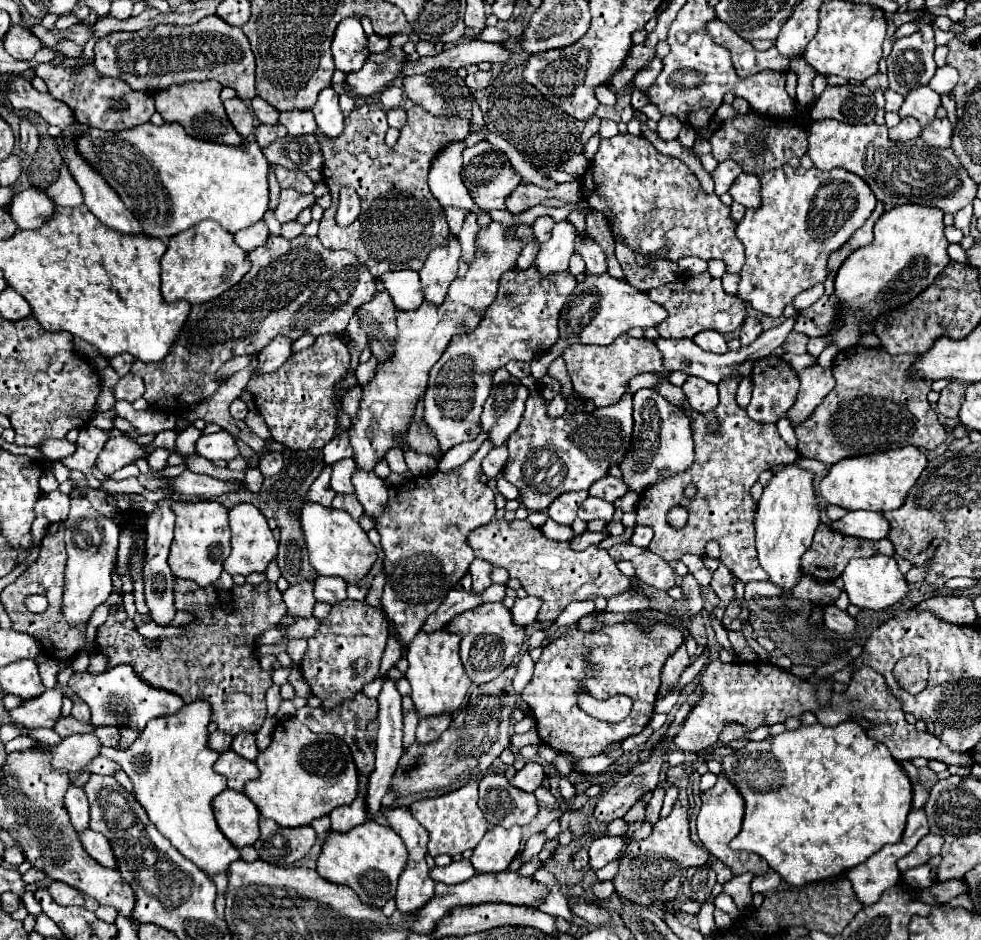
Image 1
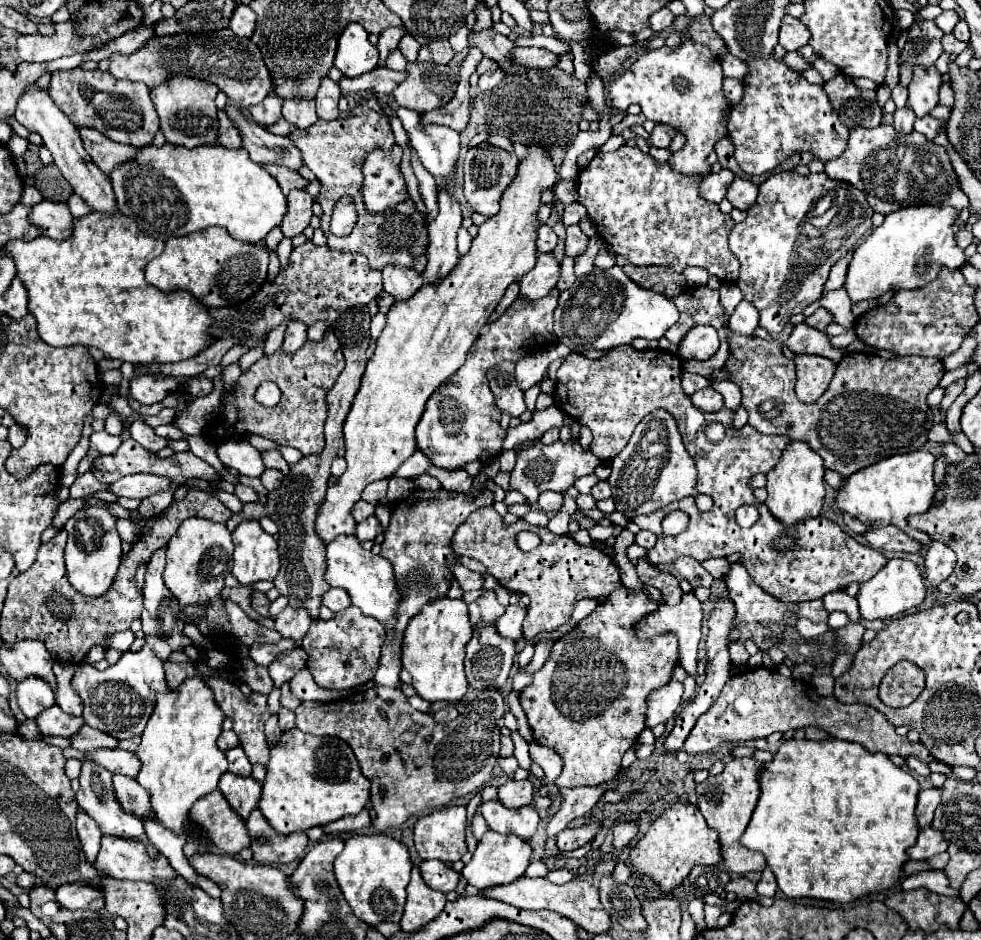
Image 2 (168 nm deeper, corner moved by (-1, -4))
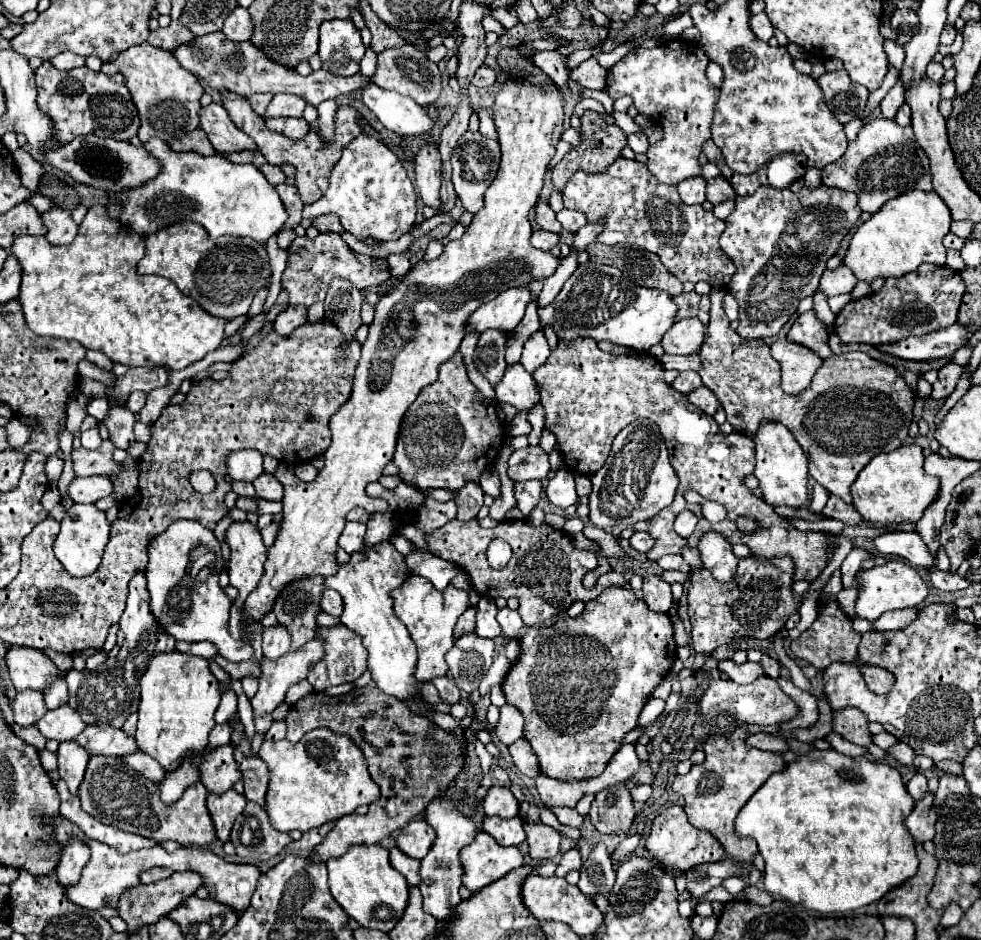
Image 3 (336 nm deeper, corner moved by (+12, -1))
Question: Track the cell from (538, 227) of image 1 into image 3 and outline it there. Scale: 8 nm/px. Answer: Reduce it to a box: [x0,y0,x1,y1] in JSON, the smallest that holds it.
[532,230,558,250]

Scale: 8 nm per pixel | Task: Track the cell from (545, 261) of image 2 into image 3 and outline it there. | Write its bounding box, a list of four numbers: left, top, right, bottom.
[466,288,528,334]

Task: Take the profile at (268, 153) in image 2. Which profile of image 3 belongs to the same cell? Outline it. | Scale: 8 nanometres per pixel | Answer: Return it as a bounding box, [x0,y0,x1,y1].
[198,102,256,152]

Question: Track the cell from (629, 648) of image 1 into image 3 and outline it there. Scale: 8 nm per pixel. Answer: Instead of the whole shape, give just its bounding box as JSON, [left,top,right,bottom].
[502,590,676,780]

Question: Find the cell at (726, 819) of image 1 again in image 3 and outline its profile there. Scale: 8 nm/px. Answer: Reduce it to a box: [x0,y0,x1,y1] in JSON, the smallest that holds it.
[672,726,786,862]

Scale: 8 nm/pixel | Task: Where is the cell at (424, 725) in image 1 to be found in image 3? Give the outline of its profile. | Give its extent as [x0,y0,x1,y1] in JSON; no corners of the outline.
[432,676,460,702]

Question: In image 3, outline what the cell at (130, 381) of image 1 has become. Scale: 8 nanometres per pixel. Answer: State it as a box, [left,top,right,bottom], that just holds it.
[126,392,146,414]

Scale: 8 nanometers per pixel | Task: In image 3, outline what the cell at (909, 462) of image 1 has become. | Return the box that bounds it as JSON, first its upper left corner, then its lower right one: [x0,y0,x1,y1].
[852,444,940,524]

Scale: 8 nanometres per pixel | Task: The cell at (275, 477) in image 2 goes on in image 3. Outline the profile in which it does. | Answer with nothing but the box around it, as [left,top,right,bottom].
[254,474,282,502]

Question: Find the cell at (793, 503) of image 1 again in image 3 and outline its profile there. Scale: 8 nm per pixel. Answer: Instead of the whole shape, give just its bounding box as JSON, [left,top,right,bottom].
[754,422,808,508]

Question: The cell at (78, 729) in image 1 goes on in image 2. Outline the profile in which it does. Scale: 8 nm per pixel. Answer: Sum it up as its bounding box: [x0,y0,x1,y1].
[71,725,117,751]

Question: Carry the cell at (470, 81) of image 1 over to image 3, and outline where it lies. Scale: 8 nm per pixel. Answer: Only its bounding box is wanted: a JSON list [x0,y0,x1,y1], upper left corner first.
[472,66,498,88]

